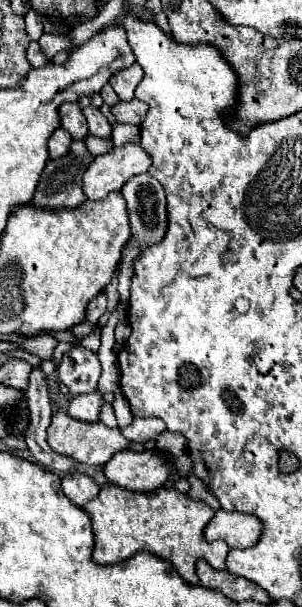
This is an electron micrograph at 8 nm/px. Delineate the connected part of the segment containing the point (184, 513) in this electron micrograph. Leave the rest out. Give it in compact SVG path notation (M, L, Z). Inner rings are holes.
M108 484L100 494L90 500L84 510L92 518L94 528L94 552L92 558L98 564L116 564L142 550L158 554L160 558L172 562L188 584L198 584L196 560L204 558L212 568L226 568L226 556L230 552L228 544L206 542L204 528L216 514L206 502L194 500L190 494L178 492L174 488L158 488L156 492L132 492L114 484Z

